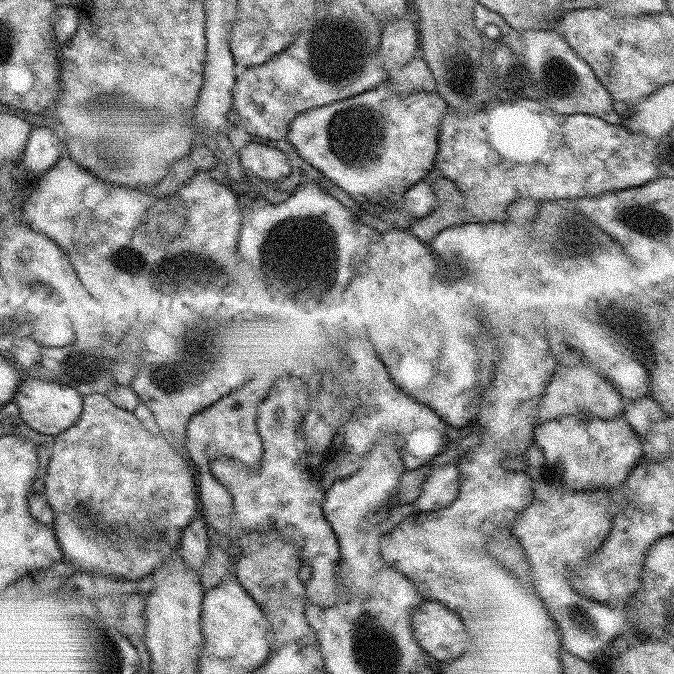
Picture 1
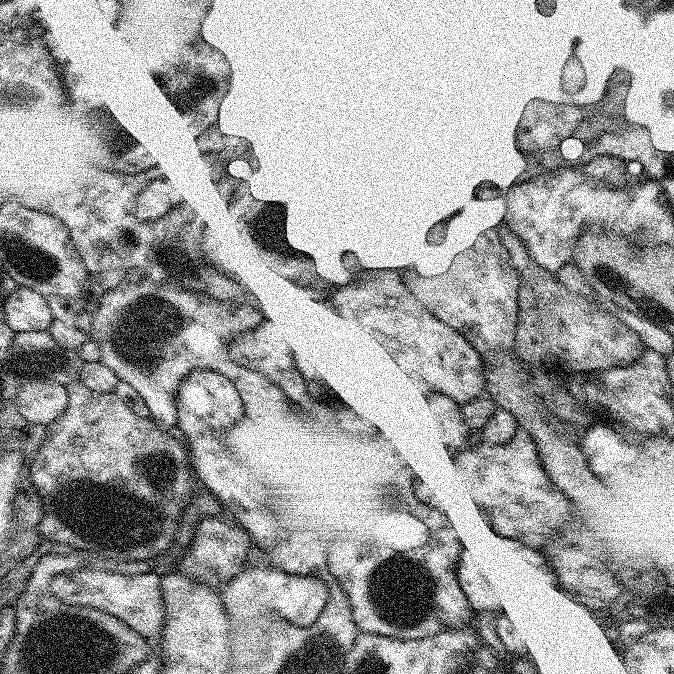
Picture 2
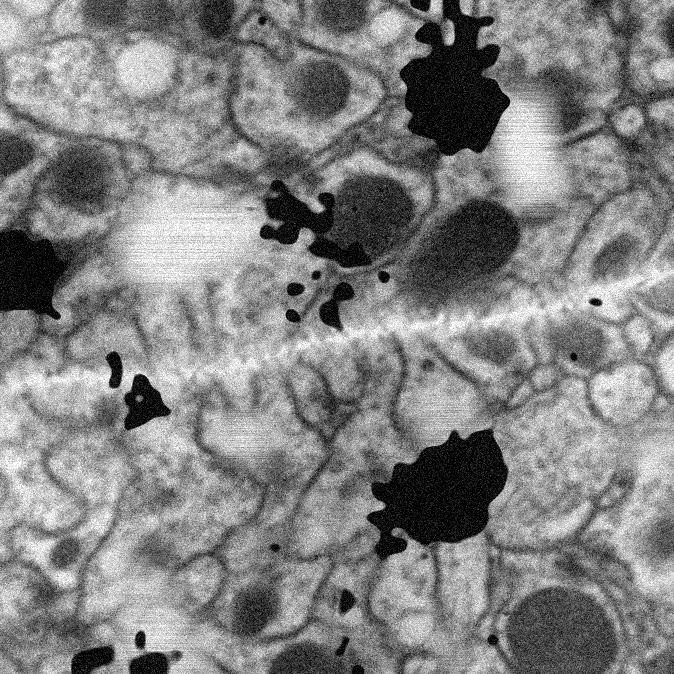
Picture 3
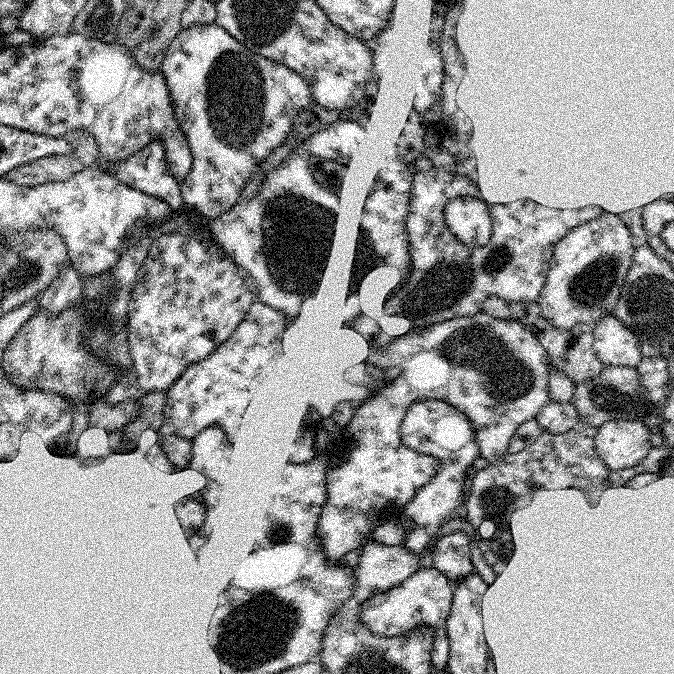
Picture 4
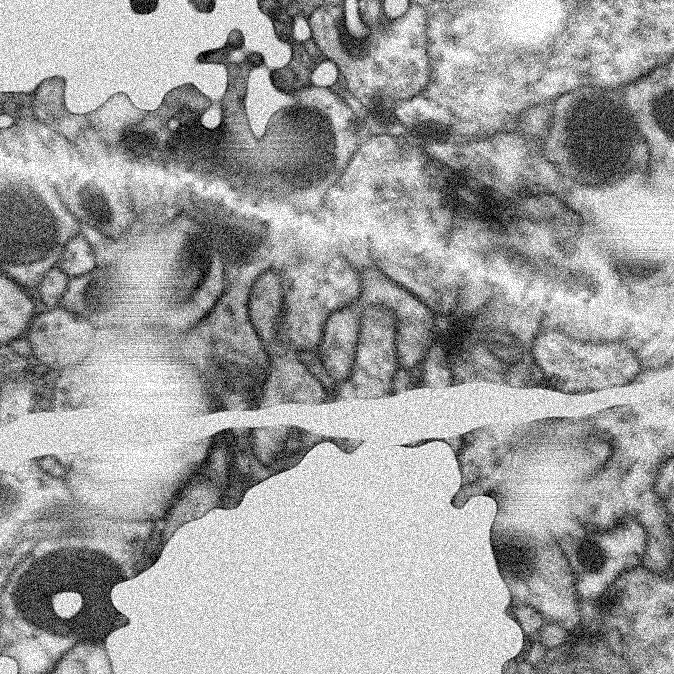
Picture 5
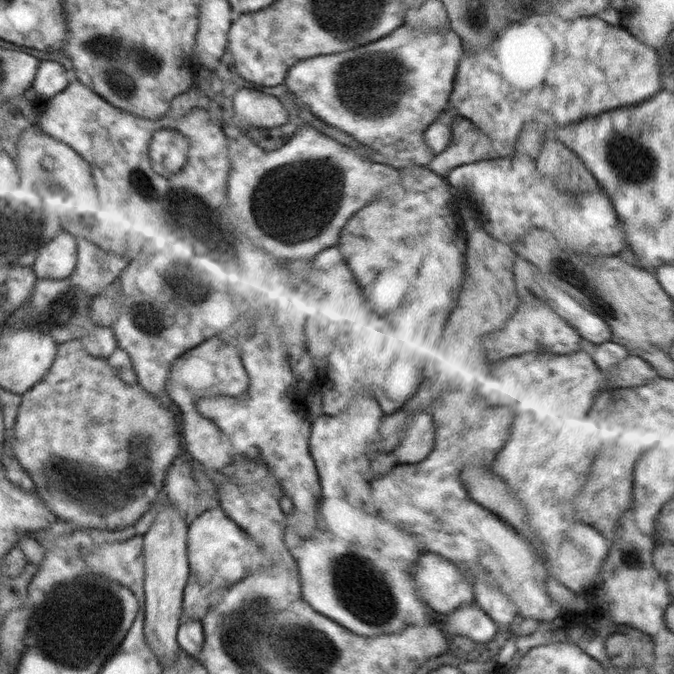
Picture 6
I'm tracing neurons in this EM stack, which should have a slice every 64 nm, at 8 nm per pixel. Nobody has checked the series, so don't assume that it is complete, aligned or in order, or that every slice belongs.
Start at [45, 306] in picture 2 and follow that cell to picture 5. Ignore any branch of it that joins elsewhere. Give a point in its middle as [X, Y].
[79, 257]

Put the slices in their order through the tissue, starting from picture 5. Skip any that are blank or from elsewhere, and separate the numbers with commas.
5, 3, 1, 6, 4, 2

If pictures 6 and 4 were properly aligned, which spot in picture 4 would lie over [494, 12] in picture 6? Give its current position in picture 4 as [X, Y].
[137, 26]

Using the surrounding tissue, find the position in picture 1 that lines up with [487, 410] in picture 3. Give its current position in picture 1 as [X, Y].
[176, 440]

